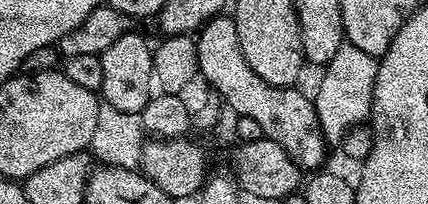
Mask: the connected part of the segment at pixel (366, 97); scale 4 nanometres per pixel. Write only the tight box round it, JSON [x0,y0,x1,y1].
[315,41,378,144]

